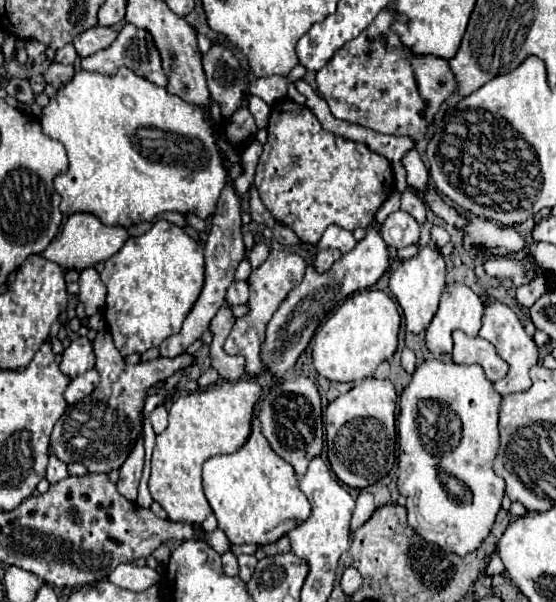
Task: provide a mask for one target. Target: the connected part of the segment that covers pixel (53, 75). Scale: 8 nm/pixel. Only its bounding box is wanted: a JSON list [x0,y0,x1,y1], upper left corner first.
[44,47,74,89]

